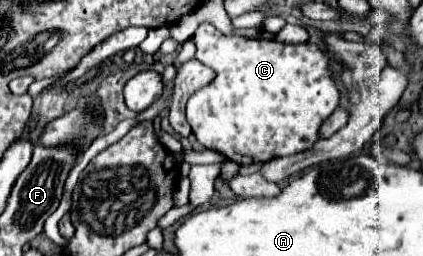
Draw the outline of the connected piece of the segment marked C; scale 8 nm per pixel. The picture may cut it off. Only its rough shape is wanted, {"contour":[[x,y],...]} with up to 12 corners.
{"contour":[[200,24],[216,78],[186,118],[244,166],[304,152],[338,108],[318,44]]}

